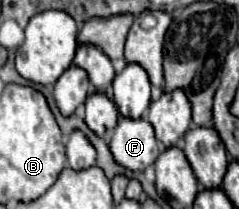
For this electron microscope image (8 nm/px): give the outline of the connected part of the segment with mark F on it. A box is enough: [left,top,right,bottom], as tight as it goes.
[110,117,160,173]

